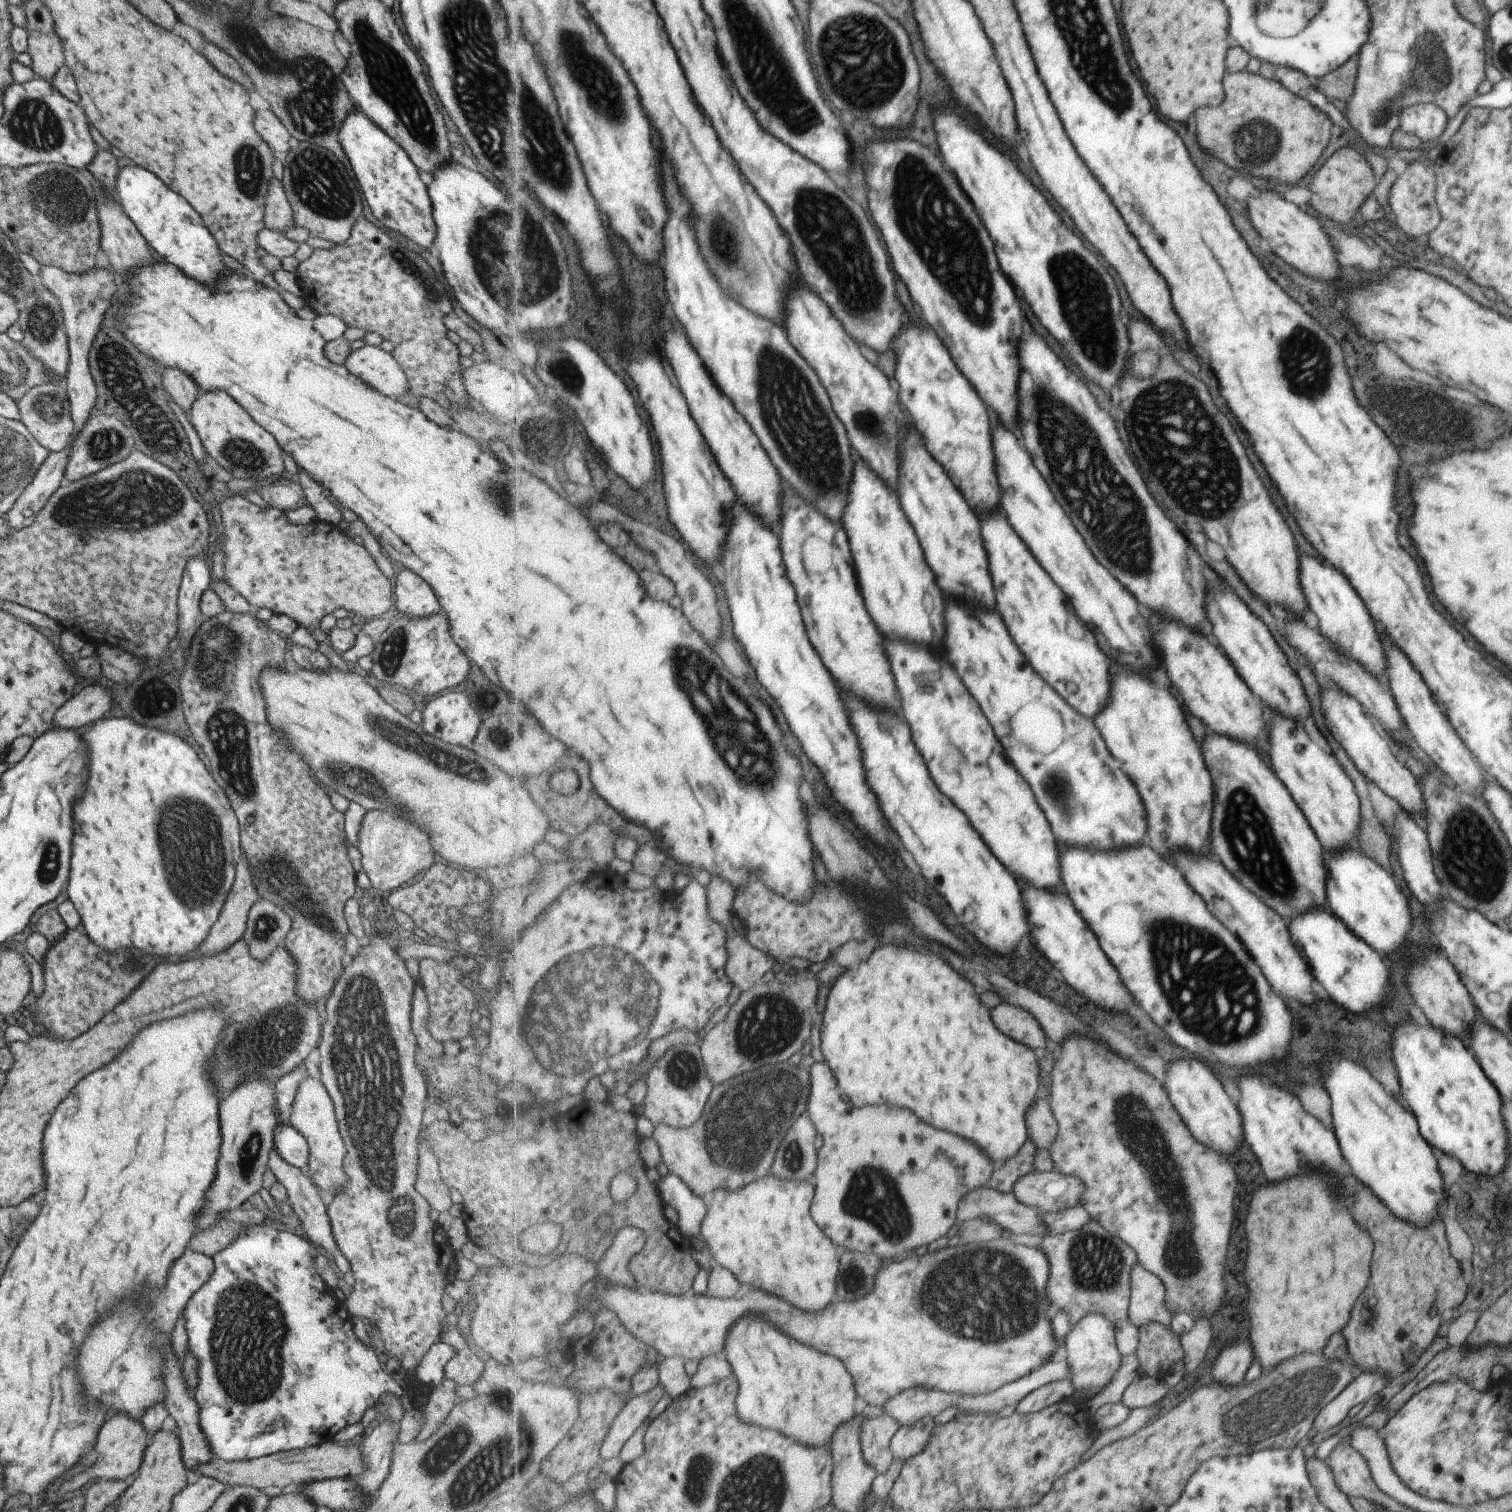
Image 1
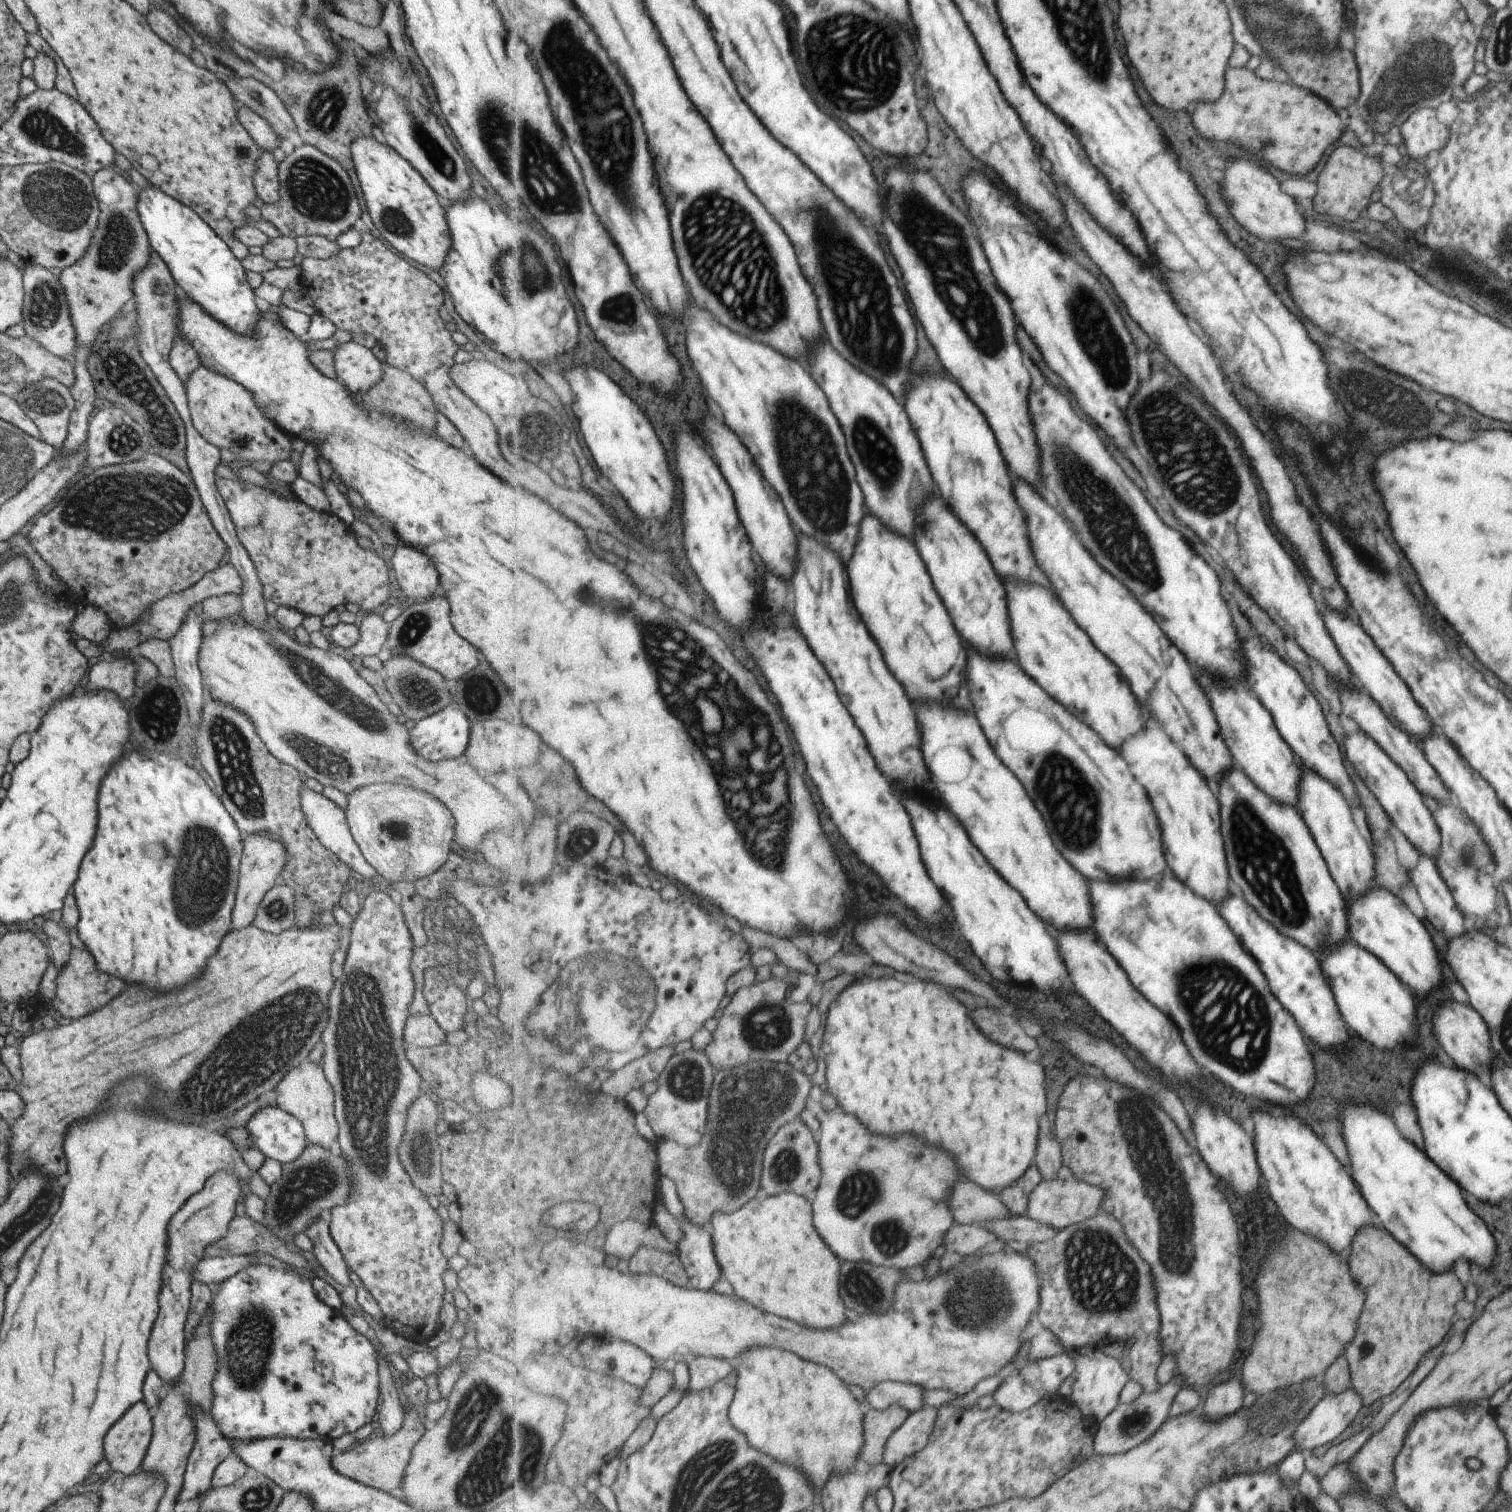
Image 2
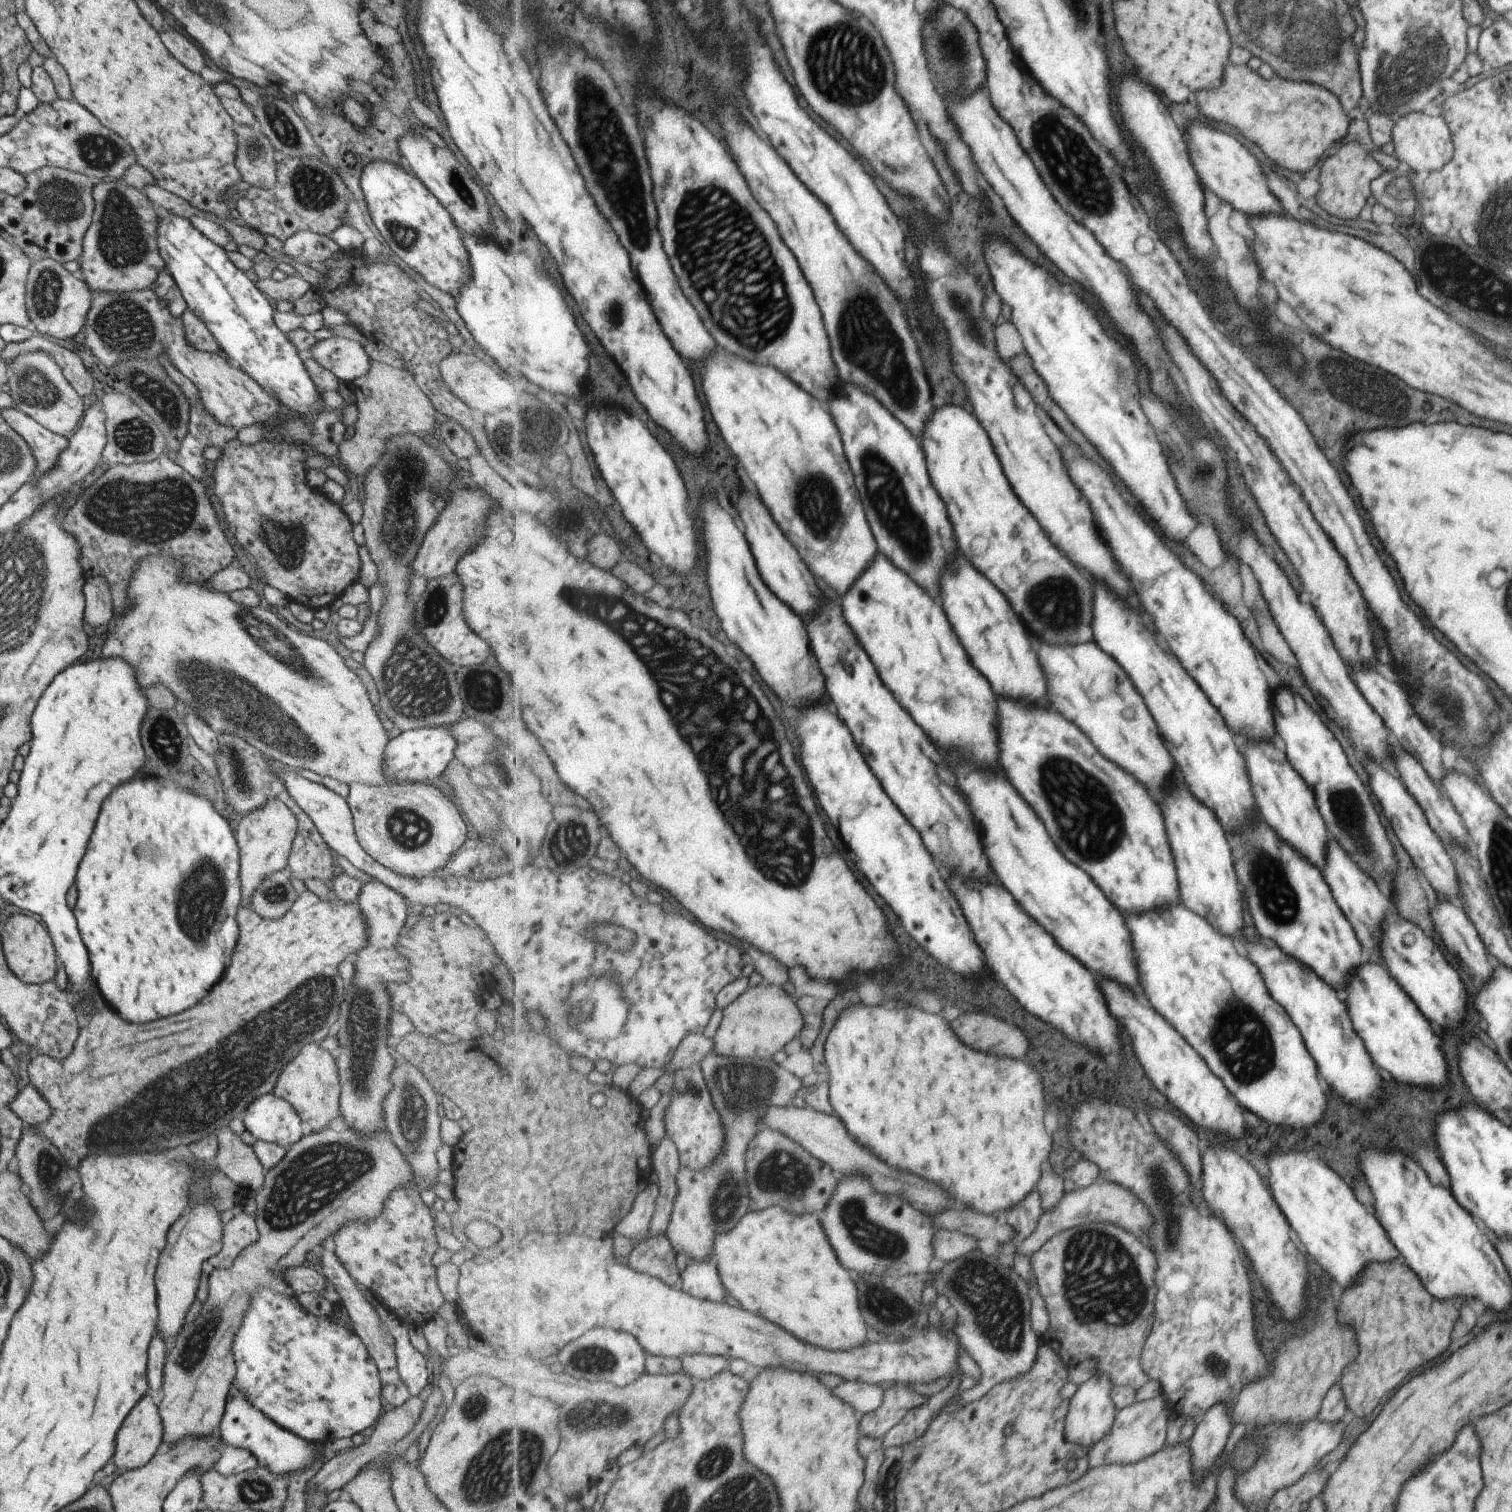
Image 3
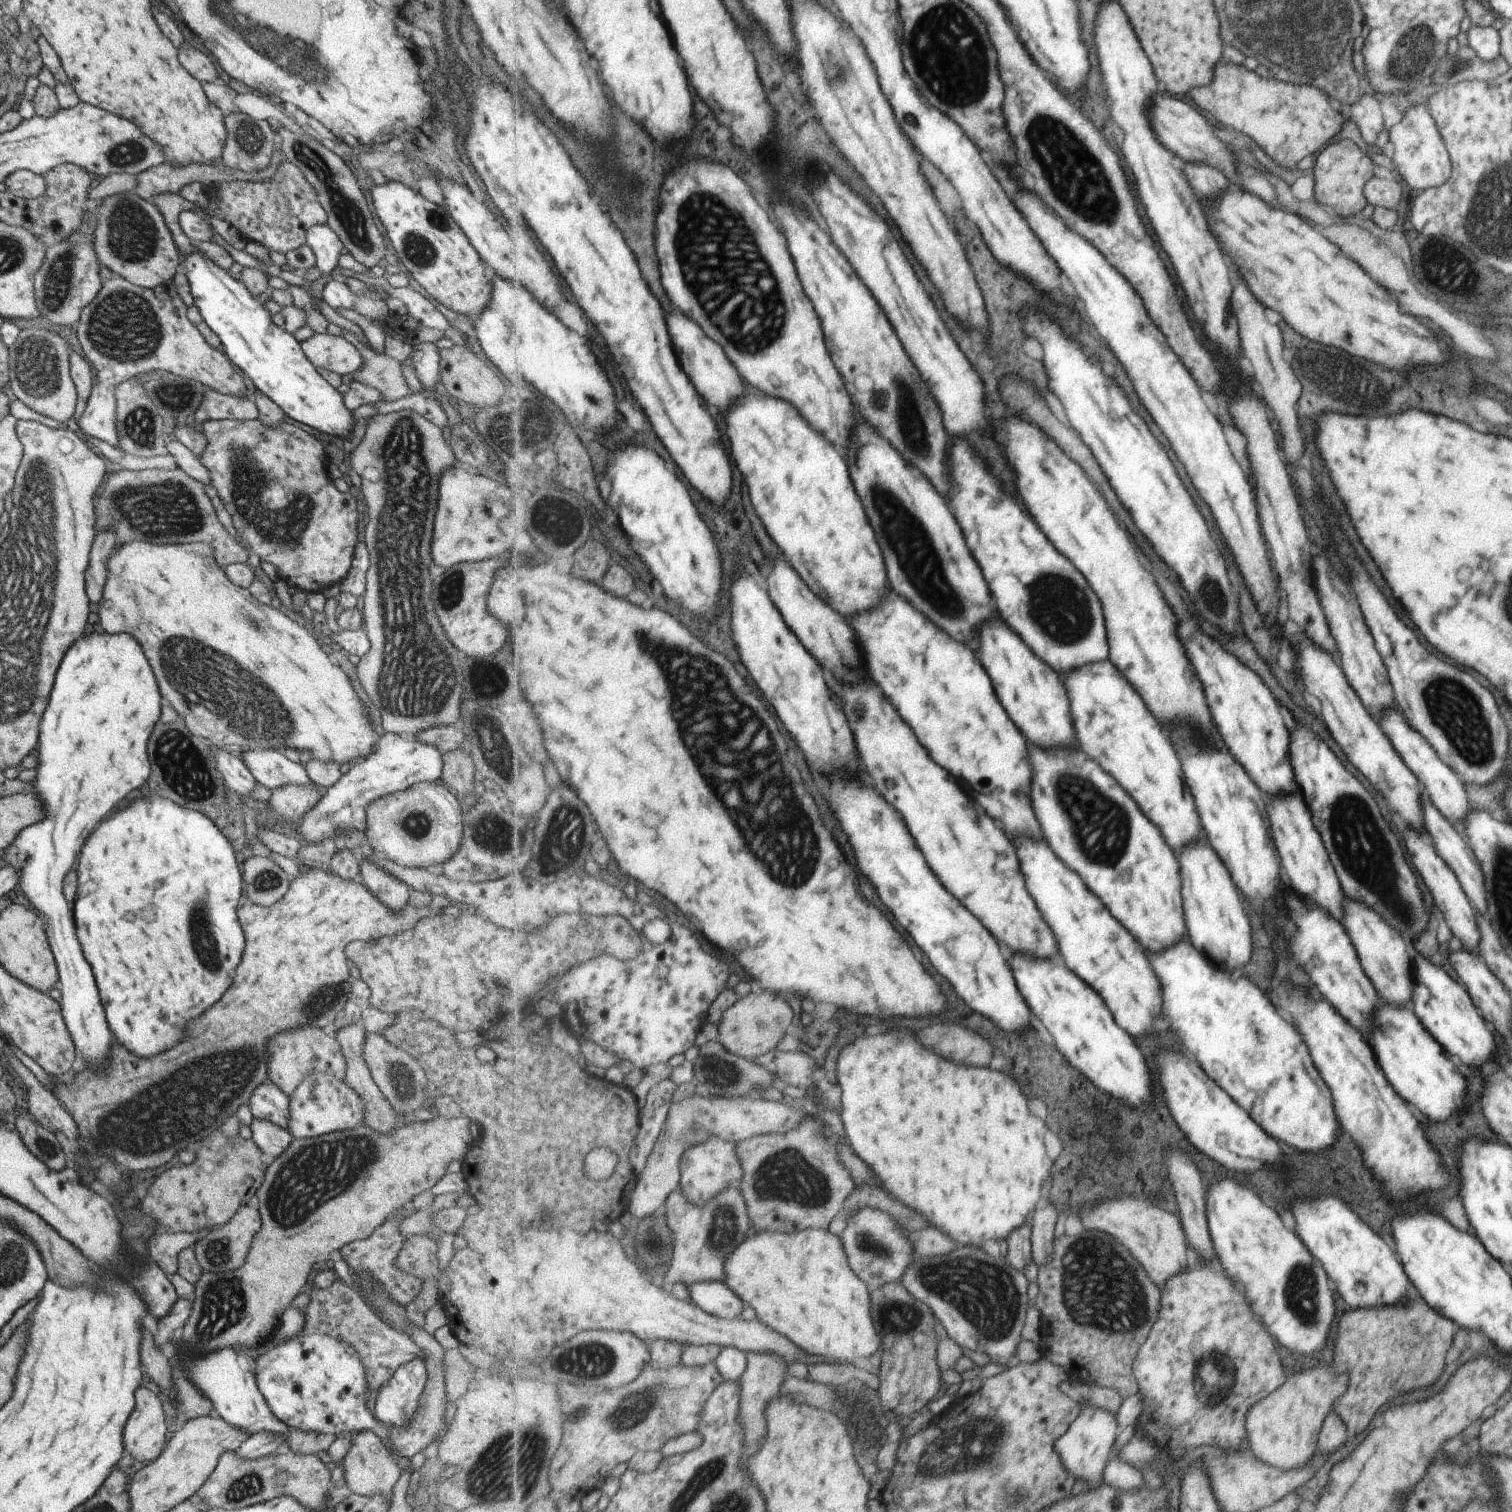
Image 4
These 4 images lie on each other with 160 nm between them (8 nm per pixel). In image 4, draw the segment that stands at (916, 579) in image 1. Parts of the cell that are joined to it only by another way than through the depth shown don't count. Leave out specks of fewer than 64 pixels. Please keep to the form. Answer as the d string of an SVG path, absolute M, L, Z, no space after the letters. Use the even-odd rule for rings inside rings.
M893 594L877 610L855 616L853 626L865 648L871 676L879 686L883 686L883 692L891 698L891 702L895 702L903 720L915 730L915 734L919 734L919 742L931 750L931 758L951 770L955 778L961 778L965 786L975 790L975 800L987 810L987 814L991 814L991 818L1003 822L1003 830L1007 830L1007 834L1045 838L1031 804L1033 768L1027 740L1001 706L993 682L977 660L977 654L969 646L959 644L939 630L907 600Z

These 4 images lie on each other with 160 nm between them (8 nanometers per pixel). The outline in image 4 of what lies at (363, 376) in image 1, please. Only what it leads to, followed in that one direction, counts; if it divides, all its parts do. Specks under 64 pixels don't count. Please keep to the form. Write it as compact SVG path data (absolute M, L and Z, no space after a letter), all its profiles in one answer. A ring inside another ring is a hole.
M313 334L300 342L302 354L316 369L324 369L339 377L353 374L362 365L362 359L354 346L342 337L331 334Z

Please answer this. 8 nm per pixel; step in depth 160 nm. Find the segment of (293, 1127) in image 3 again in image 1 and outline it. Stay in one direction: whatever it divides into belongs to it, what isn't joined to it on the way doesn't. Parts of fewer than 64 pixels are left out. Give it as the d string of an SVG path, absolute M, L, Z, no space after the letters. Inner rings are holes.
M277 1123L273 1130L273 1144L275 1152L279 1154L289 1166L300 1169L308 1164L308 1146L305 1138L289 1124Z

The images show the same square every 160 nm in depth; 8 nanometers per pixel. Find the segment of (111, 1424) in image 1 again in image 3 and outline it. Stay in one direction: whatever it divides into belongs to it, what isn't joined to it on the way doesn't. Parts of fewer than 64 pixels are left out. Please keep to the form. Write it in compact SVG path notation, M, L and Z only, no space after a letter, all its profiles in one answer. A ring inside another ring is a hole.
M144 1395L117 1430L111 1462L115 1467L127 1470L144 1466L160 1451L161 1436L162 1425L156 1404Z

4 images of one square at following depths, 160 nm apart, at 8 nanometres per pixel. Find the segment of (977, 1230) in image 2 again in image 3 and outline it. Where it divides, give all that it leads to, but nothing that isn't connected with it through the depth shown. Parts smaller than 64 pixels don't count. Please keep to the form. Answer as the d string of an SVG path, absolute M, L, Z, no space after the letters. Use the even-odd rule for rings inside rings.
M938 1229L935 1233L934 1248L937 1263L951 1263L977 1249L977 1238L955 1230Z

